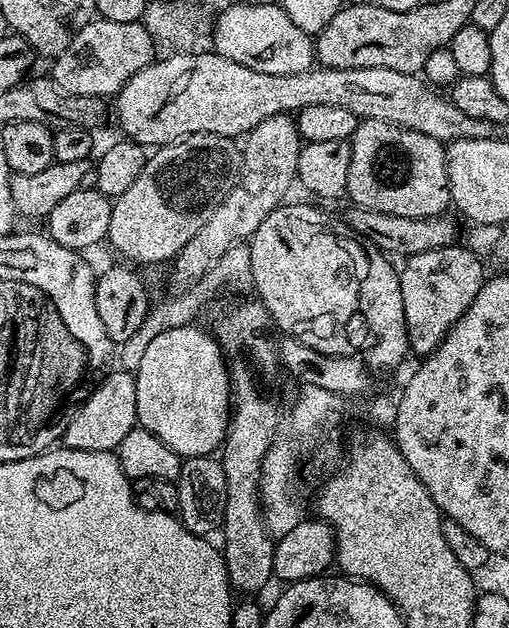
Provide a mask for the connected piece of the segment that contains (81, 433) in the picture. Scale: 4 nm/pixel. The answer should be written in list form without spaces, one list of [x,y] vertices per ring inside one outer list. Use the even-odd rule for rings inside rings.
[[[114,369],[102,378],[102,382],[84,402],[78,404],[61,442],[72,449],[117,452],[120,441],[124,441],[124,437],[128,437],[128,433],[132,433],[137,426],[134,375],[129,371]]]

